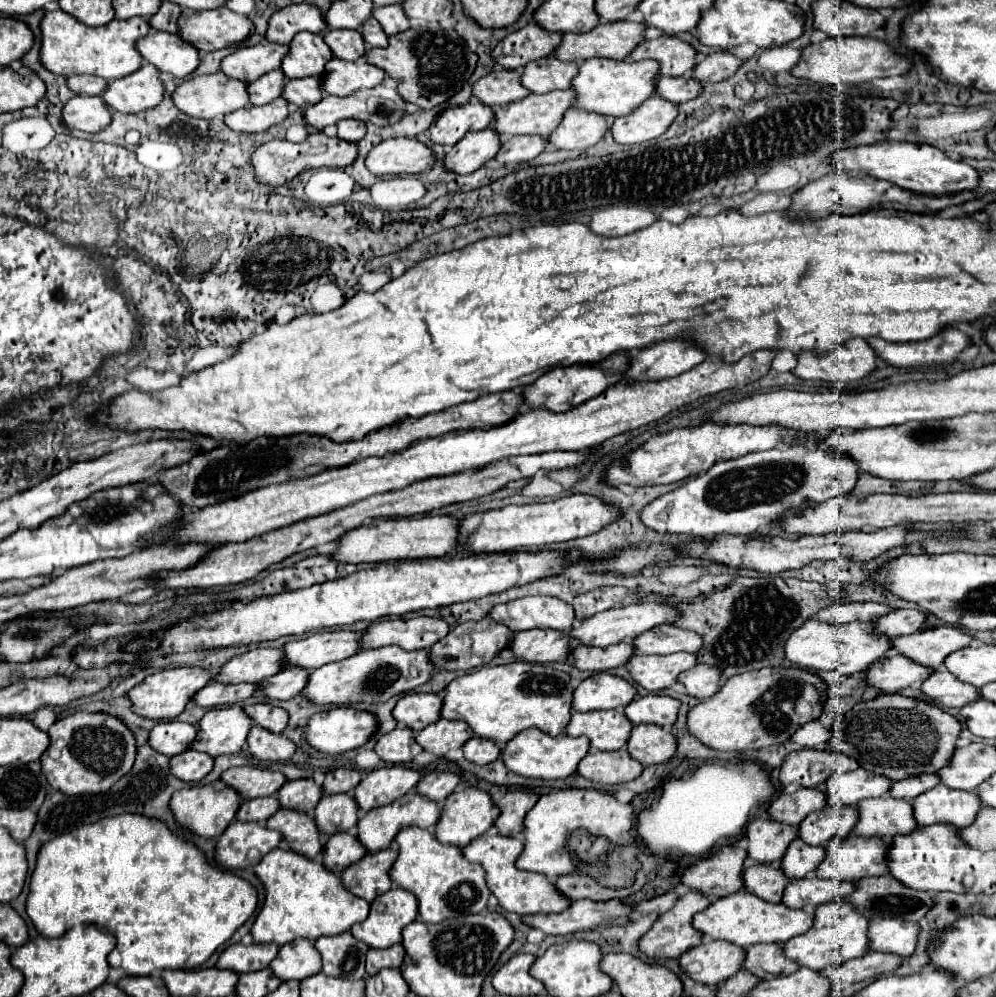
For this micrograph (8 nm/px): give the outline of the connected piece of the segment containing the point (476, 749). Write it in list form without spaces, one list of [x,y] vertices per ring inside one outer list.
[[[475,736],[463,746],[463,754],[473,764],[489,764],[501,756],[501,748],[489,740]]]

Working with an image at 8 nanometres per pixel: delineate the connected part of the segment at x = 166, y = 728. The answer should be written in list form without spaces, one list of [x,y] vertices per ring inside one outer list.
[[[159,722],[149,736],[149,744],[153,750],[175,756],[189,750],[189,744],[197,738],[197,724],[183,724],[183,722]]]

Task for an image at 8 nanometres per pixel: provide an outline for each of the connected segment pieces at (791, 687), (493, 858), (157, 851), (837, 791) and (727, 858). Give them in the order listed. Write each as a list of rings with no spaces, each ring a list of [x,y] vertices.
[[[761,668],[743,672],[725,682],[725,686],[705,702],[699,702],[689,712],[689,732],[703,744],[717,750],[759,750],[787,742],[797,728],[817,720],[825,706],[825,682],[809,670],[791,668]]]
[[[497,832],[483,834],[475,838],[469,846],[463,848],[463,856],[471,862],[479,862],[487,872],[487,886],[497,896],[499,906],[507,912],[515,912],[519,916],[531,916],[531,914],[551,914],[551,912],[563,912],[569,908],[571,900],[565,900],[565,896],[557,896],[557,888],[553,888],[553,882],[547,876],[541,876],[537,872],[521,872],[515,862],[517,856],[521,856],[523,840],[521,838],[507,838]]]
[[[119,814],[119,816],[101,818],[99,822],[75,828],[73,832],[57,836],[53,840],[49,840],[47,844],[43,844],[43,848],[37,856],[37,866],[35,866],[35,872],[31,876],[31,884],[29,884],[27,914],[33,920],[35,928],[47,938],[59,938],[73,924],[81,924],[81,922],[105,926],[117,938],[117,948],[107,958],[109,964],[123,968],[129,976],[149,976],[151,972],[159,972],[159,970],[167,970],[167,968],[171,968],[171,970],[191,970],[191,968],[197,968],[203,962],[207,962],[207,958],[221,944],[225,944],[235,934],[235,930],[239,926],[243,926],[251,918],[257,904],[259,904],[257,890],[251,882],[243,880],[241,876],[235,876],[229,870],[221,870],[215,864],[211,864],[207,860],[205,852],[199,846],[195,846],[191,840],[185,840],[179,834],[175,834],[163,820],[149,820],[149,816],[137,816],[137,814]]]
[[[863,768],[845,774],[837,772],[827,780],[827,800],[833,806],[849,806],[865,798],[885,796],[891,790],[891,784],[893,782],[885,780],[885,776],[873,776]]]
[[[723,846],[709,858],[703,858],[697,864],[689,866],[681,876],[681,882],[699,890],[711,900],[729,896],[743,888],[741,872],[745,858],[747,852],[743,848]]]

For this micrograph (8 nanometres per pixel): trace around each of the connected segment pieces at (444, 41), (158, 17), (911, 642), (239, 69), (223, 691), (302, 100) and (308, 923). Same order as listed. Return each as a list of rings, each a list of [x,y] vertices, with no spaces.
[[[439,26],[409,28],[407,32],[389,36],[389,46],[371,48],[365,54],[365,60],[383,68],[387,76],[401,78],[399,94],[425,110],[443,104],[459,92],[477,66],[477,54],[469,50],[467,42],[455,30],[443,30]]]
[[[161,4],[159,12],[155,16],[151,16],[149,24],[155,30],[165,30],[171,34],[177,34],[177,20],[181,18],[181,8],[177,8],[177,4]]]
[[[939,626],[939,628],[927,628],[909,636],[899,636],[893,640],[893,650],[901,652],[903,656],[911,658],[917,664],[923,666],[931,666],[931,668],[939,668],[939,664],[943,664],[943,660],[951,654],[957,652],[959,648],[967,648],[975,638],[971,634],[967,634],[965,630],[957,628],[957,626]]]
[[[261,42],[257,46],[243,46],[229,54],[227,58],[223,58],[221,70],[231,78],[253,82],[261,78],[261,74],[277,70],[287,50],[289,50],[287,46],[267,42]]]
[[[209,682],[201,692],[193,696],[193,700],[203,708],[223,706],[223,704],[237,704],[251,698],[257,692],[259,684],[217,684]]]
[[[297,78],[297,80],[287,80],[283,98],[289,100],[291,104],[299,108],[309,108],[317,102],[321,102],[323,92],[321,92],[321,78]]]
[[[275,848],[257,866],[255,874],[265,886],[265,904],[255,918],[251,934],[257,944],[275,942],[279,946],[295,938],[317,940],[351,930],[353,924],[369,916],[369,902],[347,892],[341,876],[329,872],[321,860],[311,860],[289,848]]]

